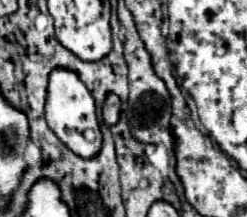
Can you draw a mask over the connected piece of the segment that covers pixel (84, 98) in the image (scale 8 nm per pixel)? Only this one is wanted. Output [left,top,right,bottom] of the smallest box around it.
[46,69,102,159]

